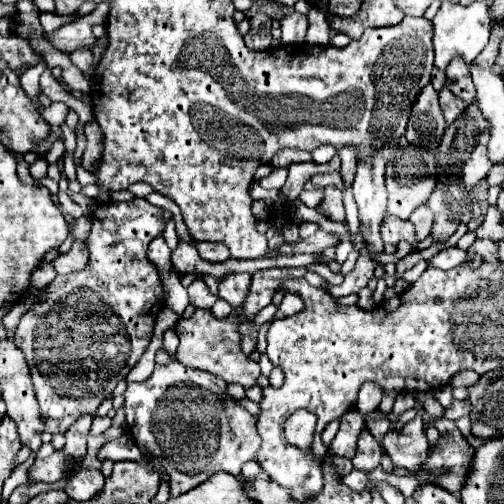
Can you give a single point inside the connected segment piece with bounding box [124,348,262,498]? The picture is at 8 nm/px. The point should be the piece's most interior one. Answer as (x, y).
(186, 417)

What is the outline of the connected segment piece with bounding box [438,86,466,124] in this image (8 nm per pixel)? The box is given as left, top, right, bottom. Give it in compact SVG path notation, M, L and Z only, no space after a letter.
M446 86L438 94L440 94L440 106L442 106L442 112L444 112L446 124L452 124L452 120L456 120L456 116L466 108L466 102L452 96L452 92L448 92Z

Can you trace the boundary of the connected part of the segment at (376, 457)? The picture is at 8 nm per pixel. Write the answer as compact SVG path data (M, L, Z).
M362 430L360 438L358 438L356 456L352 458L354 470L372 472L380 466L380 458L382 458L382 450L380 450L378 442L372 438L372 434L368 430Z

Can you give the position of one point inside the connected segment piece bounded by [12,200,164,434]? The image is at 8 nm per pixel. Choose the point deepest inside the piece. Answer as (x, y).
(106, 313)

